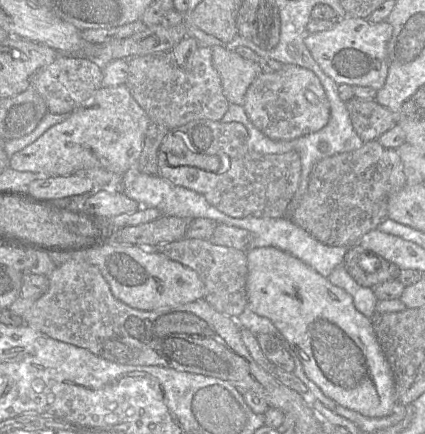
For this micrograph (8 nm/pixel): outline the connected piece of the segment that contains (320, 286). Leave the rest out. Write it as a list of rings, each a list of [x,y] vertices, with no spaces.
[[[274,247],[249,249],[247,264],[247,307],[271,320],[295,352],[307,377],[323,394],[366,417],[381,418],[390,414],[397,404],[392,371],[377,340],[372,319],[355,308],[352,296],[301,260]]]

